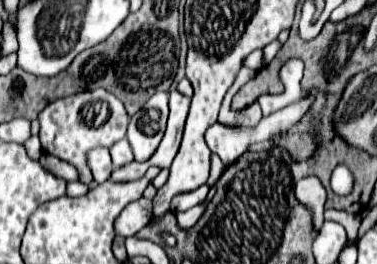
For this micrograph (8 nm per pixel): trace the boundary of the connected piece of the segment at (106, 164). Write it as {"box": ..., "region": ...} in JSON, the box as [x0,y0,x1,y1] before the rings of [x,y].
{"box":[90,148,114,182],"region":[[[94,148],[94,152],[90,152],[90,170],[96,182],[106,182],[110,178],[114,166],[108,148]]]}

